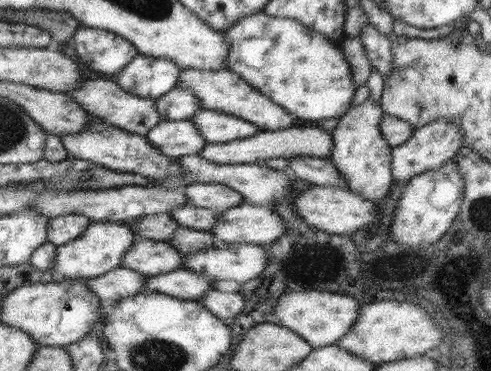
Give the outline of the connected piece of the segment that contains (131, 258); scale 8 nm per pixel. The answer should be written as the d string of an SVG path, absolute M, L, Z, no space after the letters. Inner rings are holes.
M142 238L130 247L120 267L134 269L146 276L182 269L184 259L187 258L168 241Z

